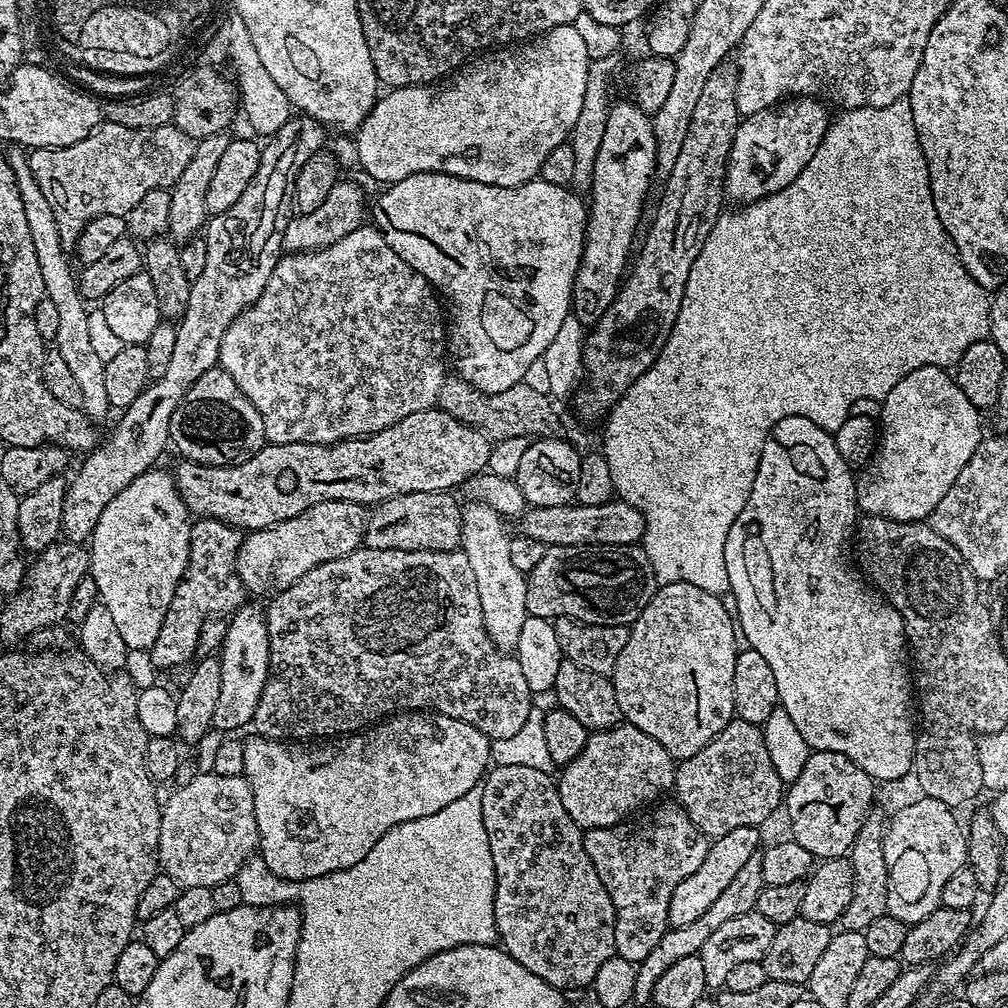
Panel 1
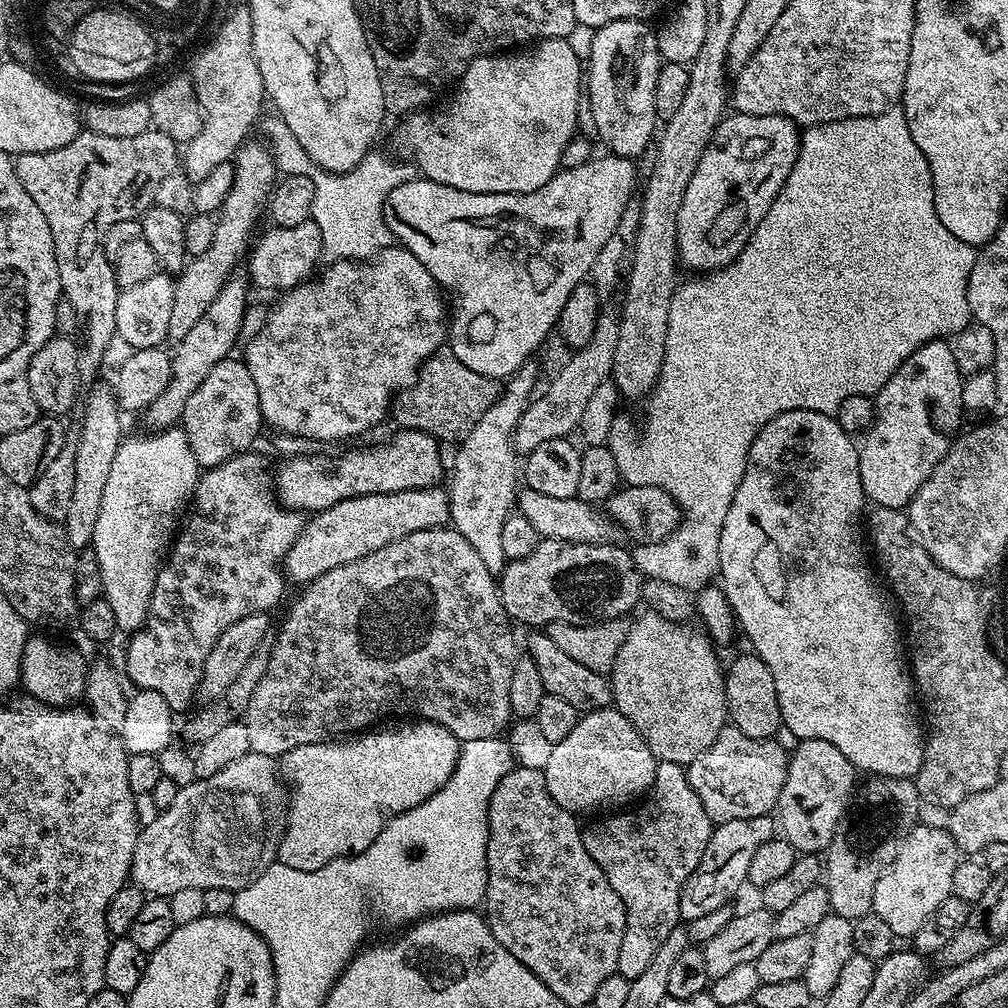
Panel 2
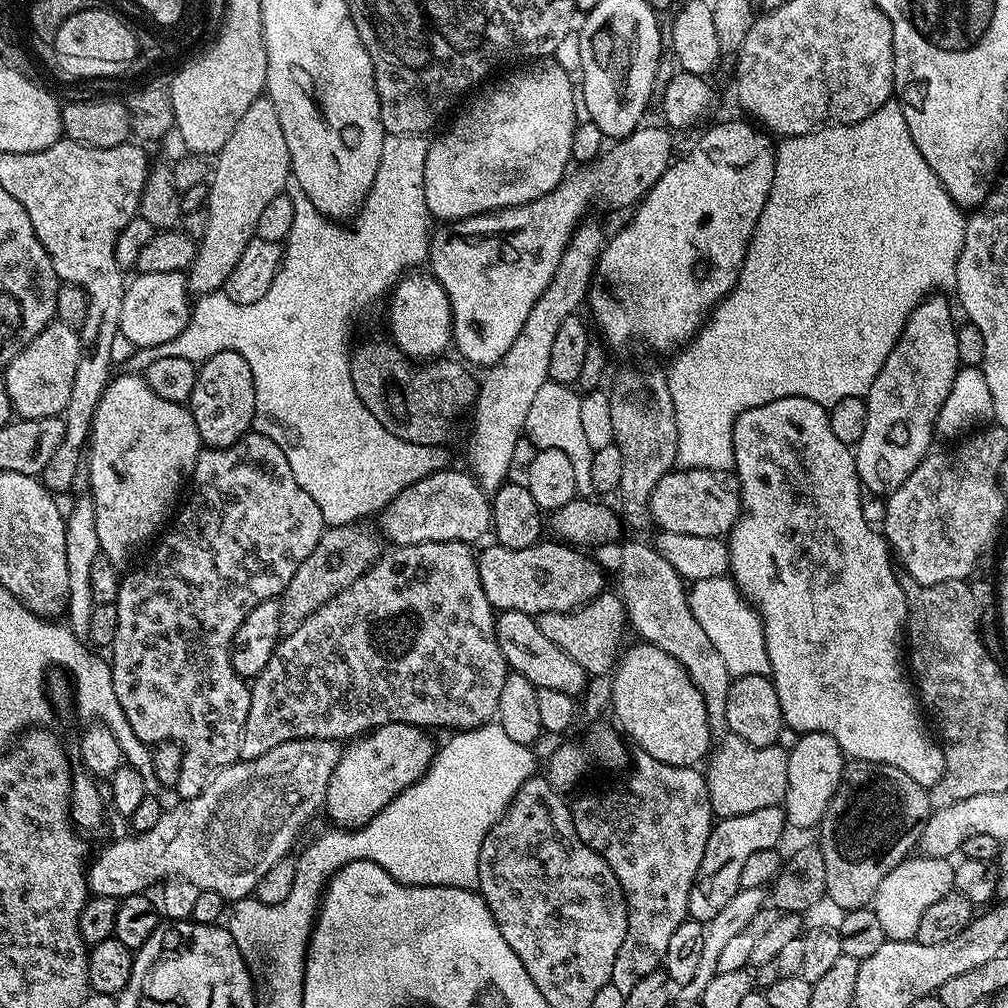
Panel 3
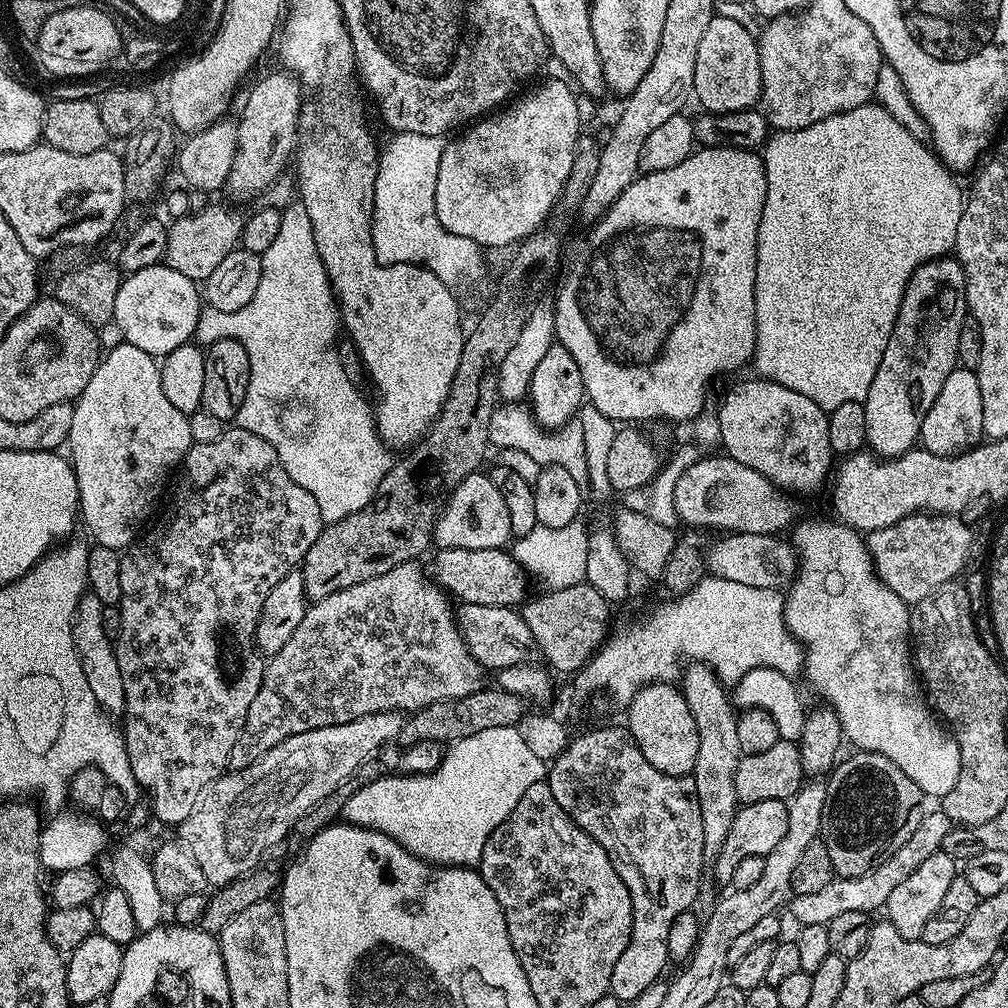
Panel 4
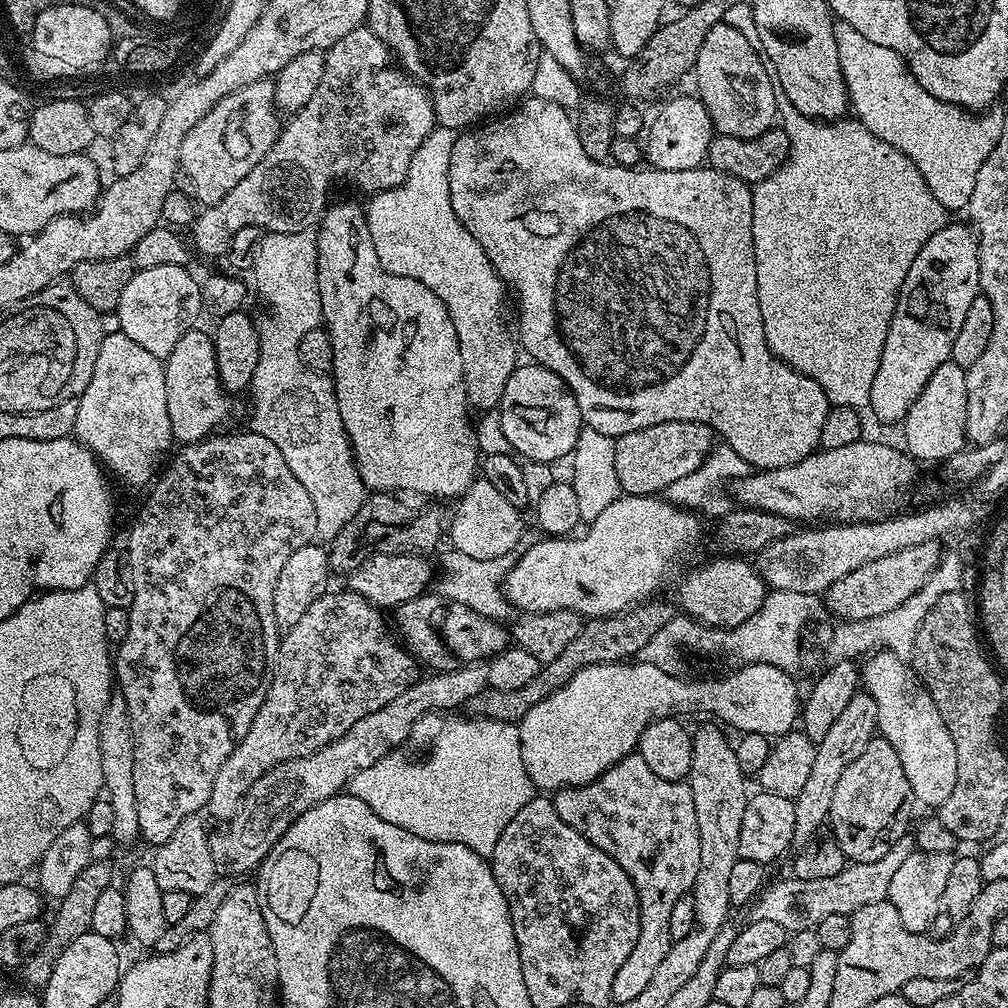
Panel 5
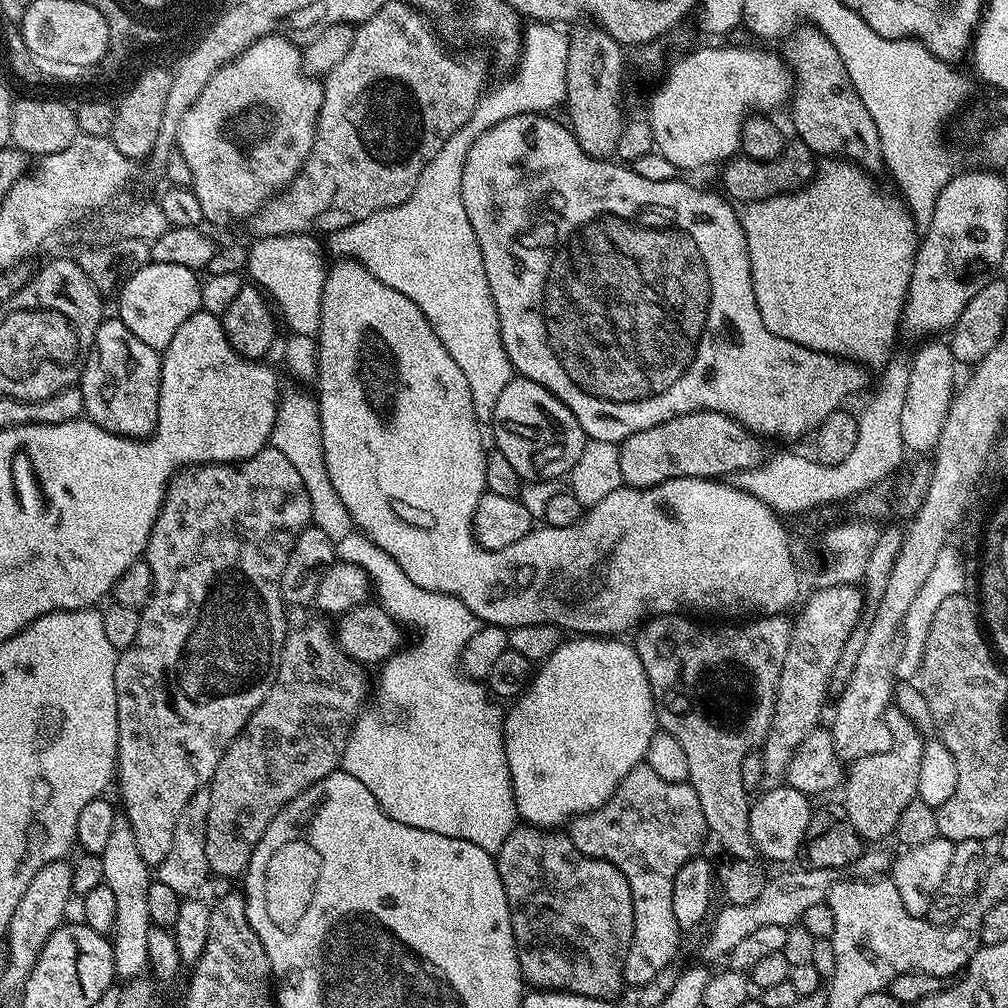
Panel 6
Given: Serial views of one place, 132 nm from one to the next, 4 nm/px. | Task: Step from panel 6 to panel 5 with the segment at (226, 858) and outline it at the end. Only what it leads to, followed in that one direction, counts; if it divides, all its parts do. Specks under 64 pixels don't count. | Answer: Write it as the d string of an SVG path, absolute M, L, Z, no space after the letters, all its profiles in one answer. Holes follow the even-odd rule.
M343 591L325 592L316 599L314 606L310 606L310 610L306 610L306 614L302 614L302 619L293 628L281 635L270 690L262 706L258 706L258 714L254 714L254 722L250 722L250 730L234 746L230 758L222 762L222 770L218 770L218 778L214 778L214 790L210 790L207 811L213 812L220 822L231 820L250 786L254 786L262 774L287 760L314 754L322 750L322 746L342 738L358 718L366 718L366 714L374 714L374 710L382 710L382 706L394 702L402 690L417 680L418 661L394 635L389 621L388 624L384 621L385 613L357 592Z

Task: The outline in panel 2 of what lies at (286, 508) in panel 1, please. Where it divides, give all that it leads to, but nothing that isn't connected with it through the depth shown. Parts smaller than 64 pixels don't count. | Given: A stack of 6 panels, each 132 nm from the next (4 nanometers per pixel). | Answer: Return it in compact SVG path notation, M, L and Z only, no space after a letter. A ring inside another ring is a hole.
M405 428L397 433L385 444L352 448L333 460L305 454L289 455L285 459L288 461L274 472L277 500L285 508L294 508L301 514L315 514L343 500L353 500L356 496L437 487L446 476L446 460L444 464L440 457L441 441L428 432L413 428Z

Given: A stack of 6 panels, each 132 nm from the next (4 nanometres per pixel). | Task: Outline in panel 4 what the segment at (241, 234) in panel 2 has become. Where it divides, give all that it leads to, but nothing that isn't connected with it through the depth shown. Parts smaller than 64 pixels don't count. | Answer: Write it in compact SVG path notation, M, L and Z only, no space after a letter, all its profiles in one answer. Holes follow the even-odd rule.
M287 70L268 72L248 92L244 100L244 109L240 112L240 120L236 124L236 153L234 166L230 166L226 192L236 200L248 200L251 196L267 193L274 181L285 175L284 167L289 167L298 144L298 129L300 126L300 106L302 89L295 76Z

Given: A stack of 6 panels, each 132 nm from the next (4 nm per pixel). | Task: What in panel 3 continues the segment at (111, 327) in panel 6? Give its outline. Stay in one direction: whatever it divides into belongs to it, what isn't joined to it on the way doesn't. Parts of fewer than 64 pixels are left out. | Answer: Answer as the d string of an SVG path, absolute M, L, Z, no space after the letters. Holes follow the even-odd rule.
M143 375L119 376L108 381L108 388L98 402L98 410L94 410L92 432L86 445L86 476L88 472L100 551L113 562L126 559L135 548L142 547L169 523L202 450L198 426L194 426L194 418L185 405L158 398Z

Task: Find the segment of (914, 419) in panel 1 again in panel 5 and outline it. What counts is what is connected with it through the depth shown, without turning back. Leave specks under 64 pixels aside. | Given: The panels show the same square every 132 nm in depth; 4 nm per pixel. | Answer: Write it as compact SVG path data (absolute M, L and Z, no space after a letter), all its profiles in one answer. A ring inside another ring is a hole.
M967 223L945 224L938 234L934 234L918 250L918 258L910 262L910 271L902 282L902 290L898 294L898 302L894 306L894 314L890 322L890 330L886 330L886 342L882 346L882 362L878 362L878 374L874 374L874 382L870 386L870 411L880 420L892 424L903 421L911 404L915 402L934 370L943 363L951 361L954 337L962 322L966 319L966 309L980 290L980 245L976 233Z

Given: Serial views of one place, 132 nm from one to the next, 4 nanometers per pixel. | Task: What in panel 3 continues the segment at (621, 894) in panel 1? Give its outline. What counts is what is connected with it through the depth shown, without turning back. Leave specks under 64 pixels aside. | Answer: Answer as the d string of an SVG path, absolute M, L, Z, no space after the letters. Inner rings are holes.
M639 750L631 753L630 764L631 760L632 773L628 776L628 785L621 783L616 793L611 788L588 792L576 801L573 799L570 804L578 838L582 838L590 850L599 852L610 870L614 870L614 878L618 878L628 903L628 929L626 938L622 938L618 958L614 958L611 982L625 994L634 990L634 986L638 986L646 974L654 974L663 965L670 937L684 920L689 919L690 886L698 874L698 866L702 866L702 854L706 854L706 842L714 823L708 782L699 767L670 766Z

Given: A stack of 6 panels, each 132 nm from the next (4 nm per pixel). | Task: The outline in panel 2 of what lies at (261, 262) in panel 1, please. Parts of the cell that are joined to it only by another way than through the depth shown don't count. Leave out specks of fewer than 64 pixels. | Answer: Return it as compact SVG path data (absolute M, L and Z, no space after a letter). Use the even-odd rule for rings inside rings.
M229 278L222 286L222 290L218 290L218 296L214 298L214 302L210 302L206 314L202 314L198 322L194 322L190 334L175 341L173 348L176 349L171 349L170 352L172 358L170 382L166 390L162 390L162 394L158 394L158 398L154 398L154 402L150 402L150 406L142 413L142 419L152 427L149 429L163 430L179 425L186 410L186 402L190 402L190 394L194 394L194 390L202 386L202 378L206 378L206 374L210 374L210 370L214 370L218 362L229 359L231 352L228 351L235 346L236 339L241 339L244 313L250 307L248 301L250 284L247 279L236 279Z

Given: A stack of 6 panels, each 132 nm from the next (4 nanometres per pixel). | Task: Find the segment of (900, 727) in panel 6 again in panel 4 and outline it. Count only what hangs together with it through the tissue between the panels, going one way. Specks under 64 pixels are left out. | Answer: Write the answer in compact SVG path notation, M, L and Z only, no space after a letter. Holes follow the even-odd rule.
M856 750L853 753L853 756L845 755L833 767L827 777L828 789L822 792L824 805L820 811L822 822L819 839L824 841L826 854L830 854L832 870L837 877L861 876L890 858L890 854L894 854L894 850L898 850L898 846L902 846L902 842L906 842L906 838L910 838L915 830L918 816L916 807L926 800L921 788L914 786L914 782L910 782L910 778L906 778L906 774L902 774L902 770L898 770L890 758L877 752Z

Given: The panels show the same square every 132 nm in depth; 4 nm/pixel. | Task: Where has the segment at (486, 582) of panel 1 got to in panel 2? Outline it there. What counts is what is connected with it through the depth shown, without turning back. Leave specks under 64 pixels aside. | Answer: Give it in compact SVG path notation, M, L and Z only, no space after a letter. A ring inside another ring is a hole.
M529 362L512 373L507 383L503 385L500 397L494 402L494 406L490 406L490 410L486 410L486 414L482 414L478 426L474 426L474 430L470 430L470 434L466 434L466 438L459 441L457 448L460 449L456 452L456 461L453 464L451 461L450 479L446 484L451 527L456 528L458 534L462 534L462 538L466 538L466 542L470 542L470 546L474 546L478 558L482 558L482 562L486 562L486 570L490 570L494 574L503 572L506 563L502 554L502 526L506 526L506 518L514 511L518 497L518 460L516 464L518 453L516 445L512 442L512 435L516 429L518 418L522 418L526 406L537 391L534 365L535 363Z

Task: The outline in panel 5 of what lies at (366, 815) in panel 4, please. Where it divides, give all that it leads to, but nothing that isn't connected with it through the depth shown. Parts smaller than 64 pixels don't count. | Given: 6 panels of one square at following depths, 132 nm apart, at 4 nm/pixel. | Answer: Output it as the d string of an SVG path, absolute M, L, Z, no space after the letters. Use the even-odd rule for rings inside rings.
M429 712L423 716L410 740L413 745L416 743L420 748L428 748L424 760L411 756L408 750L397 750L374 766L354 774L350 792L362 798L362 802L366 802L378 818L386 818L386 822L394 822L394 826L402 826L402 830L410 830L410 834L418 834L418 838L458 842L462 846L470 846L470 850L479 856L488 858L494 846L498 846L502 830L510 826L510 818L514 818L514 814L518 814L518 810L532 800L534 785L526 770L526 762L522 760L520 730L515 723L483 718L463 720L456 715L460 714Z

